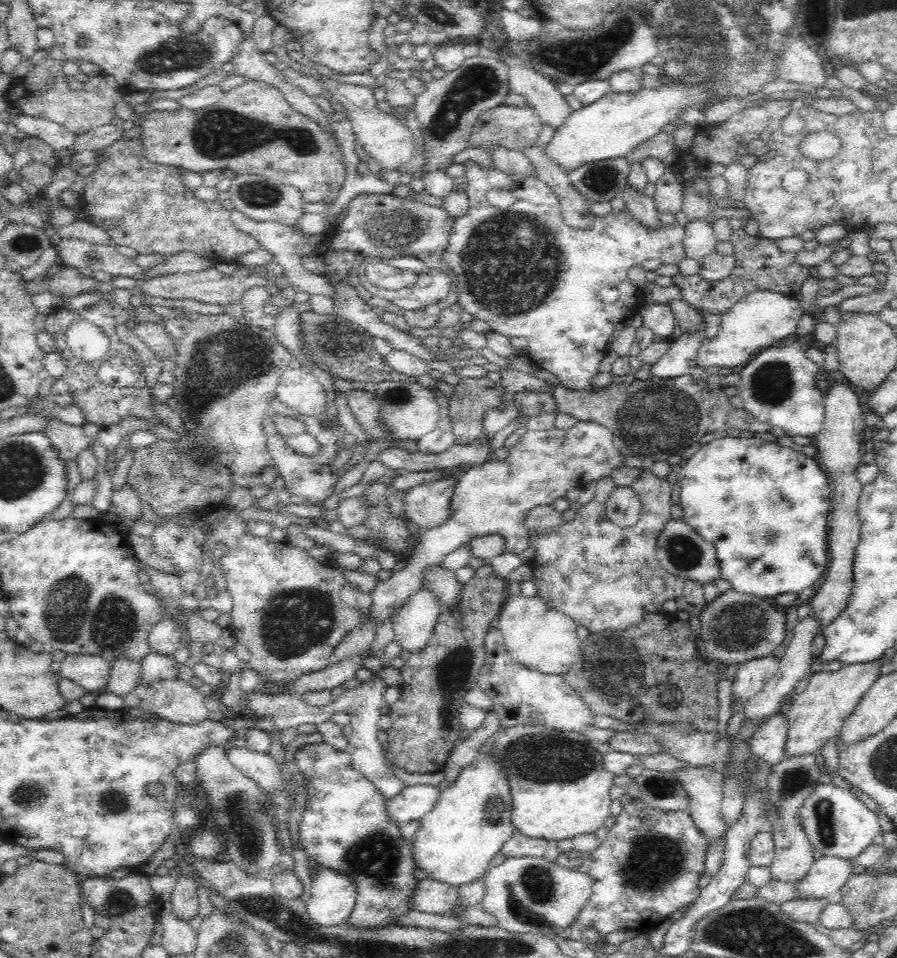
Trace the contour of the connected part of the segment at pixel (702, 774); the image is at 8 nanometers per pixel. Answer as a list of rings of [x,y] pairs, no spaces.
[[[698,766],[698,768],[687,768],[676,773],[678,780],[682,783],[688,797],[688,804],[685,811],[692,819],[693,826],[697,828],[708,849],[712,848],[716,842],[724,840],[726,842],[726,834],[728,821],[724,817],[721,810],[722,783],[723,778],[721,772],[715,770],[715,766]]]

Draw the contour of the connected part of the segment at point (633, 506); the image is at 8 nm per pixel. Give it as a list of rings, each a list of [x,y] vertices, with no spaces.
[[[632,485],[616,487],[605,504],[608,520],[616,526],[632,526],[641,513],[641,502]]]

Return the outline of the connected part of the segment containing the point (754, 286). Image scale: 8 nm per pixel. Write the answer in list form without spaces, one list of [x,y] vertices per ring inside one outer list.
[[[734,230],[728,240],[732,243],[735,255],[735,267],[730,276],[714,283],[703,280],[699,275],[674,276],[671,287],[680,290],[677,300],[689,304],[694,310],[721,315],[728,312],[746,294],[756,290],[771,290],[794,297],[800,292],[802,282],[812,272],[811,267],[798,264],[796,253],[782,252],[773,240],[762,235],[752,236],[752,232]]]

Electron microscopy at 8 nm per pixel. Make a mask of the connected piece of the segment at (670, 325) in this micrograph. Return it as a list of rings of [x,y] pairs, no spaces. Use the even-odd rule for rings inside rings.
[[[643,302],[636,310],[642,315],[643,326],[663,340],[672,340],[676,335],[674,313],[668,302]]]

